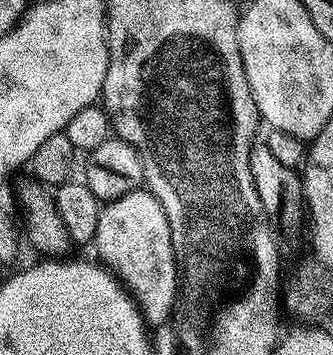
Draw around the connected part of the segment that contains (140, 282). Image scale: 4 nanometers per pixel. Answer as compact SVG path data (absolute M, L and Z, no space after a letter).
M147 189L132 191L118 199L110 199L99 213L99 229L93 238L95 248L101 256L100 262L108 267L137 301L141 314L150 328L161 326L174 318L179 298L179 268L177 254L171 241L171 225L167 221L167 213L163 213L163 205Z

